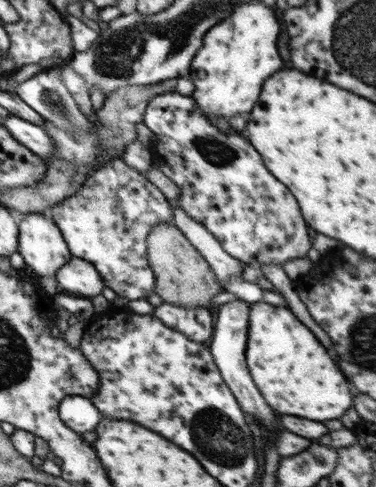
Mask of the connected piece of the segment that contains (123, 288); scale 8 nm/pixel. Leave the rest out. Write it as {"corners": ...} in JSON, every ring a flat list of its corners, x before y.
{"corners":[[121,158,109,160,104,166,90,173,79,191,63,202,52,206,53,221,61,231,72,256,92,263,104,279,104,287,127,301,147,299,153,291,155,276,148,260,147,238,157,224,173,221,171,201,152,185,144,175,131,169]]}

